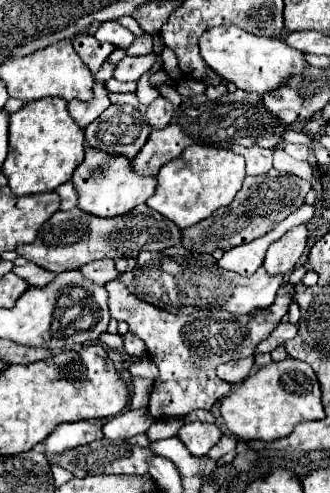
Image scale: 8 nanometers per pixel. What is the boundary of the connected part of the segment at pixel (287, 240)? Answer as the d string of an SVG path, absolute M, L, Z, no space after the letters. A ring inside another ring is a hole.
M298 225L298 227L290 229L290 231L286 231L266 251L266 259L264 259L266 271L270 275L278 275L278 273L286 275L286 273L290 273L296 267L302 251L306 247L306 239L308 239L306 225Z

